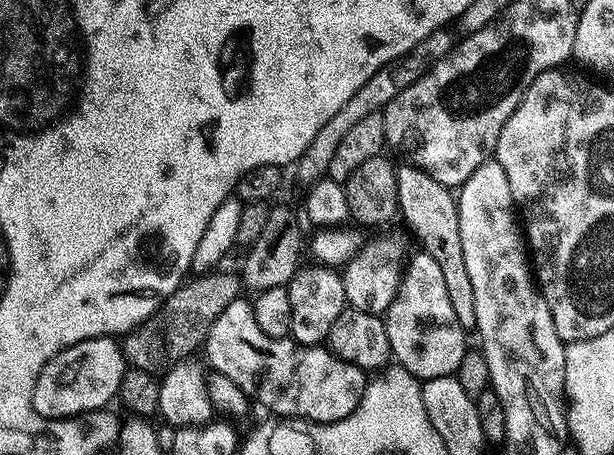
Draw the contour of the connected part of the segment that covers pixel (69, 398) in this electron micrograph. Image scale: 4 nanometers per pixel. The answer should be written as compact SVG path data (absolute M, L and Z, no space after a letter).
M111 335L95 336L77 344L71 344L69 348L63 348L57 356L53 356L52 361L40 371L36 379L32 395L34 410L38 410L38 414L42 414L48 419L66 419L68 416L107 409L111 405L111 400L117 399L122 374L126 367L123 347L117 341L115 344L112 340L115 339Z

